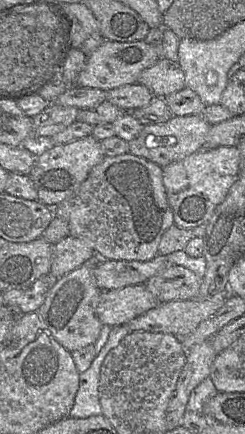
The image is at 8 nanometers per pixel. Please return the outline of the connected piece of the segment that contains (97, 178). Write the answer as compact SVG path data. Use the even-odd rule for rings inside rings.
M130 152L105 157L73 195L52 208L53 213L67 222L70 236L89 242L102 260L152 260L162 235L174 225L162 169Z

